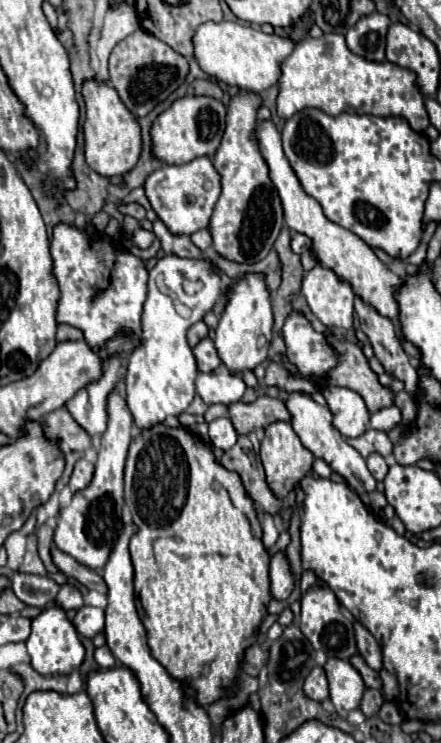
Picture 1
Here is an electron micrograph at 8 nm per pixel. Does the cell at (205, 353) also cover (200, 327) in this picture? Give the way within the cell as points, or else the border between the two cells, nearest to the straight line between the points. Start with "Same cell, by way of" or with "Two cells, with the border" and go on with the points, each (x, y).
Two cells, with the border (193, 348), (196, 347), (196, 345), (198, 345), (198, 343), (201, 340), (204, 340), (207, 336), (209, 336)

